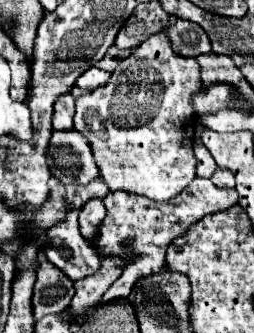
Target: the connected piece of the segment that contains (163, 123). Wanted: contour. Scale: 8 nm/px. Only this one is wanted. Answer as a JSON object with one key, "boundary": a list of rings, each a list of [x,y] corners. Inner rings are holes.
{"boundary":[[[166,25],[160,33],[148,37],[126,59],[122,59],[104,87],[76,97],[74,129],[90,141],[96,165],[110,191],[122,189],[152,201],[166,201],[176,197],[196,177],[196,157],[192,153],[196,115],[192,111],[190,97],[200,87],[202,81],[198,61],[194,57],[178,57],[172,51]]]}

